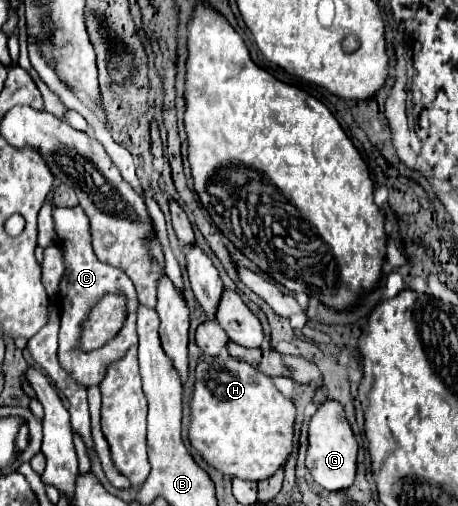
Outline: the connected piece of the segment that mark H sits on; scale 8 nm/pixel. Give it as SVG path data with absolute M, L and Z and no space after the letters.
M218 354L214 358L202 356L200 362L196 364L196 382L190 400L188 438L192 448L218 472L254 482L270 478L288 460L288 454L292 450L294 418L296 418L294 404L276 390L272 378L268 378L260 370L254 370L254 366L230 354Z

